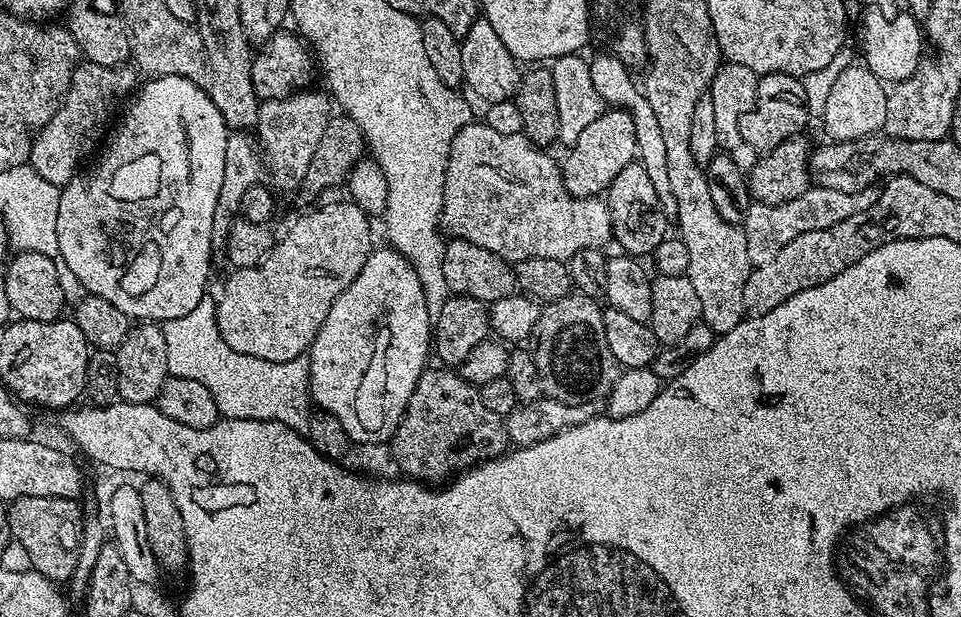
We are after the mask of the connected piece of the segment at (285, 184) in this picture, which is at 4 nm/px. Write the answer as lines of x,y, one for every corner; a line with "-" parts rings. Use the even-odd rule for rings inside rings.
308,91
294,92
277,100
265,99
260,105
254,132
260,135
260,148
264,151
264,164
272,175
271,183
280,188
299,189
303,185
310,158
314,158
314,150
322,139
322,130
326,130
330,119
329,97
323,91

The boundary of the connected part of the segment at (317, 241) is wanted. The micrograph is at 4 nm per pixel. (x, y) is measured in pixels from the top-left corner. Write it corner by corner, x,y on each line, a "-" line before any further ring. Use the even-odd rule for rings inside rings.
353,202
335,204
329,208
320,206
317,209
317,212
308,212
305,216
298,217
293,222
292,229
281,240
279,237
273,243
272,249
268,251
268,256
262,263
256,264
252,268
235,269
231,273
233,276
225,282
224,293
218,296
216,300
216,325
226,342
226,346
230,346
230,350
234,350
238,354
253,356
266,362
290,362
294,358
305,355
308,349
311,348
314,338
322,326
322,322
326,322
326,314
330,314
330,306
334,306
338,294
342,294
342,290
346,290
346,286
350,286
350,282
354,282
354,278
358,278
358,270
362,270
362,266
366,266
368,256
374,250
374,243
372,244
372,228
368,225
368,221
370,221
369,214

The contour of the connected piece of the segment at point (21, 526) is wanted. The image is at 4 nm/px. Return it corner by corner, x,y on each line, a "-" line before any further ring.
18,498
7,505
8,534
20,543
28,555
31,571
42,574
53,582
71,581
74,566
78,566
80,543
84,533
86,517
76,500
66,498

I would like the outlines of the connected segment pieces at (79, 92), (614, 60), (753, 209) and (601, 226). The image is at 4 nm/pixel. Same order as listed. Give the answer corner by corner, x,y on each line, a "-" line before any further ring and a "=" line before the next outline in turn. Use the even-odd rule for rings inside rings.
81,62
76,65
67,94
64,95
52,117
44,123
43,128
35,133
32,149
28,155
28,164
35,172
42,174
46,182
57,186
68,184
76,177
76,173
81,171
85,163
83,160
92,151
95,153
101,147
105,139
104,127
108,123
109,125
113,123
118,109
137,87
137,73
131,67
129,68
128,66
111,68
91,62
-
116,107
118,107
117,112
-
112,115
114,115
113,120
=
606,52
600,54
595,59
589,61
590,78
594,83
594,90
609,107
621,108
634,118
634,130
636,149
639,163
642,164
646,174
649,175
650,182
657,191
659,204
663,212
670,218
677,214
677,203
674,199
674,192
671,189
670,178
667,177
666,169
666,146
663,144
662,130
659,129
658,118
655,117
654,110
650,107
650,102
645,98
643,89
633,80
631,71
621,62
615,53
=
811,185
806,191
791,202
778,206
751,203
745,212
743,229
746,234
746,250
753,267
765,265
778,254
779,250
789,245
798,234
809,233
810,230
829,229
852,218
854,214
868,210
880,197
881,189
873,186
860,190
856,194
844,194
842,191
827,190
825,187
=
483,122
464,127
454,138
448,155
441,229
449,237
474,242
474,246
482,246
482,250
490,250
509,262
530,258
554,258
567,262
580,250
603,249
604,243
613,239
607,203
595,196
572,196
564,185
561,165
557,161
555,164
536,147
540,146
522,134
498,134
498,130
490,130
490,126

